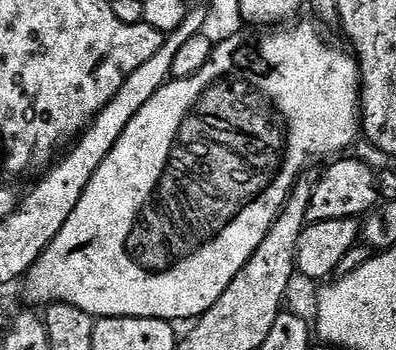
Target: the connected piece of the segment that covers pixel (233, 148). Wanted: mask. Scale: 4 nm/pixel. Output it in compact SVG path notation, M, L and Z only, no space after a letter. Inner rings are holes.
M309 21L295 23L275 26L270 30L240 30L233 33L231 37L212 47L209 62L205 62L205 66L201 66L197 74L184 80L172 79L145 102L140 112L124 127L124 132L113 146L112 152L101 162L100 168L85 186L76 208L68 216L68 221L27 272L27 296L33 303L40 306L54 303L77 306L77 310L89 314L92 318L132 316L168 322L191 322L211 309L213 302L217 302L217 298L225 294L229 282L233 282L241 266L249 262L249 258L263 241L287 197L291 195L291 189L304 175L303 167L310 160L326 161L336 154L346 153L343 151L354 142L355 136L357 140L361 132L359 64L354 55L346 47L334 48L333 45L326 44L322 34Z

